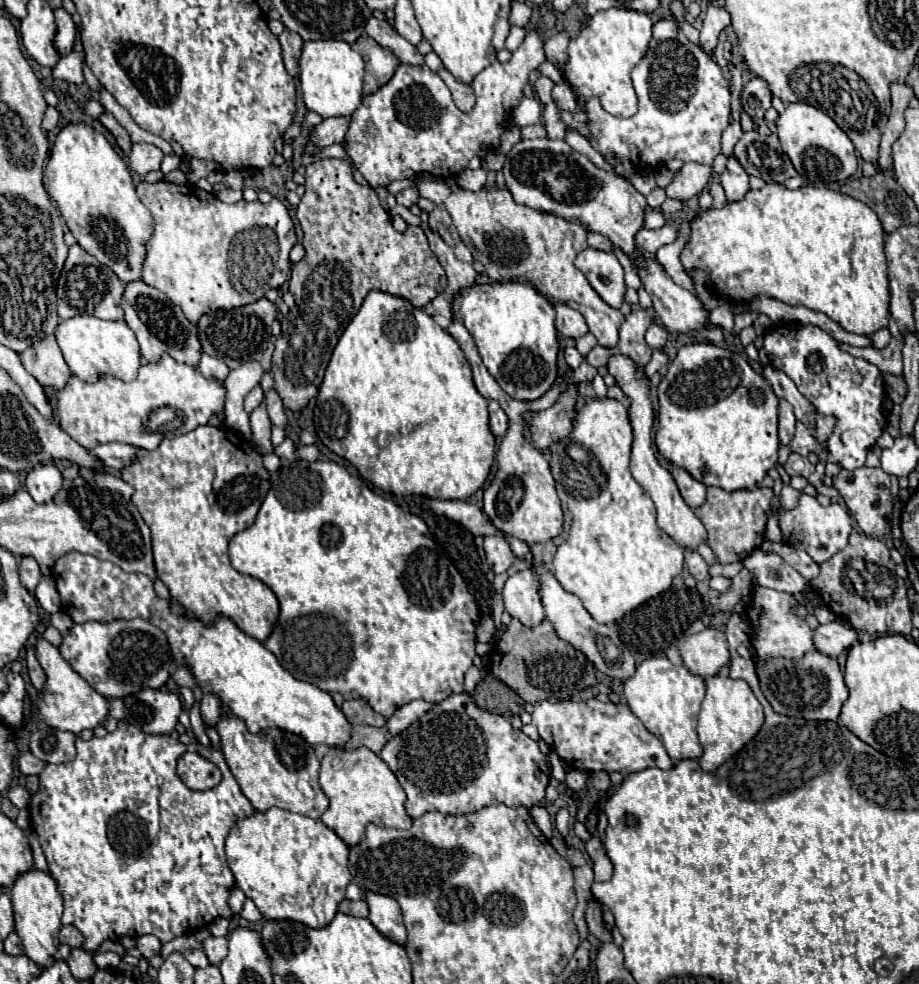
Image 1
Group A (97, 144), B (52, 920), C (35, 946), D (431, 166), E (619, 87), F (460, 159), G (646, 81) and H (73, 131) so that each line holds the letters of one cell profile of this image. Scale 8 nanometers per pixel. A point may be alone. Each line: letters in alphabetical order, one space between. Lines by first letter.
A H
B C
D F
E
G

